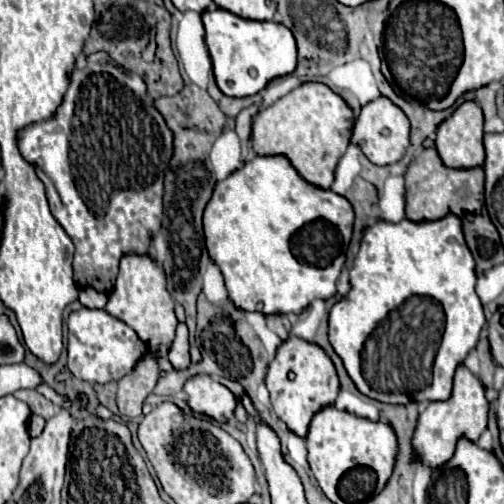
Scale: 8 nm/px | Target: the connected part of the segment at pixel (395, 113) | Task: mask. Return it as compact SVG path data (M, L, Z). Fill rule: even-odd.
M378 96L376 100L362 106L360 116L356 120L356 126L354 126L352 144L358 146L372 164L378 164L378 166L394 164L404 156L404 152L410 144L408 116L396 104L392 104L392 100L388 100L386 96Z

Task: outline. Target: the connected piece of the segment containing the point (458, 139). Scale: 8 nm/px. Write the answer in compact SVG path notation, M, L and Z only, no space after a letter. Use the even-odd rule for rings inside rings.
M466 100L438 126L436 150L446 166L474 168L484 164L482 122L480 106L474 100Z

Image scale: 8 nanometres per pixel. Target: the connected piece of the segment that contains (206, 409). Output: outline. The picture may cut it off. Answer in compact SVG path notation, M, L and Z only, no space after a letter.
M200 374L190 378L184 384L184 390L188 394L188 404L194 412L206 414L216 422L228 422L230 418L234 418L236 410L234 394L220 382L212 380L210 376Z

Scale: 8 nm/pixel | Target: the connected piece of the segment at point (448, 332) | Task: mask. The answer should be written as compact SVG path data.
M446 214L440 220L426 222L412 222L404 218L402 222L394 224L378 220L376 224L364 230L360 252L350 268L350 290L342 300L338 300L332 306L328 317L330 344L342 358L350 378L354 380L356 388L362 394L386 404L450 398L454 370L476 346L480 330L486 322L482 302L474 290L476 286L474 266L476 264L472 252L464 242L462 222L454 214Z

